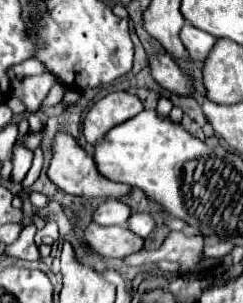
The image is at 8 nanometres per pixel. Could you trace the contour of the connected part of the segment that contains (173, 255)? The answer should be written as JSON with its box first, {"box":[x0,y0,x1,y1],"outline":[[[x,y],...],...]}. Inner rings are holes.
{"box":[123,231,204,273],"outline":[[[172,231],[160,249],[142,249],[125,257],[123,263],[128,266],[140,266],[158,261],[178,261],[182,271],[198,273],[196,267],[202,261],[200,259],[202,245],[204,245],[202,235],[186,235],[182,231]]]}

